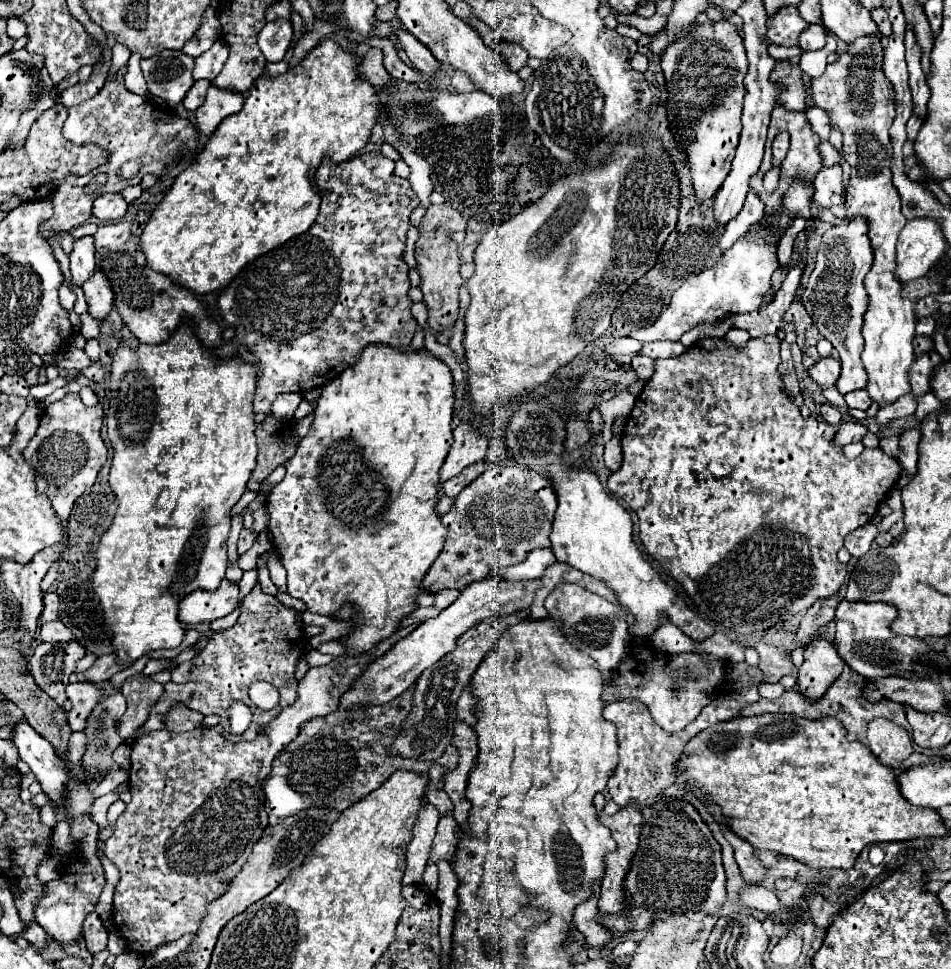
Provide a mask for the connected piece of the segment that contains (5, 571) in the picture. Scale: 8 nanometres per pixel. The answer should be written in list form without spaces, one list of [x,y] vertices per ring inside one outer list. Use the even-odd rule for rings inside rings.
[[[63,536],[59,544],[49,546],[49,548],[45,548],[45,550],[37,552],[37,554],[33,556],[33,560],[27,562],[27,564],[19,564],[19,562],[9,560],[9,558],[5,558],[3,564],[1,564],[1,576],[3,576],[3,582],[5,582],[7,590],[13,592],[15,600],[17,600],[19,606],[21,606],[21,620],[19,620],[21,630],[23,630],[23,638],[19,640],[21,648],[29,648],[29,646],[31,646],[33,636],[35,636],[35,628],[37,628],[37,620],[39,620],[39,616],[41,616],[43,602],[41,602],[41,588],[39,588],[39,584],[41,584],[43,576],[47,574],[47,570],[63,558],[63,552],[65,552],[65,550],[67,550],[67,538]]]

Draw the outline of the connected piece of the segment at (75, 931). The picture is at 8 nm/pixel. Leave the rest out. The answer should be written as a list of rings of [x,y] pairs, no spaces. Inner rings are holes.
[[[79,814],[71,822],[71,840],[75,846],[75,858],[63,866],[63,874],[57,880],[45,884],[45,892],[35,906],[35,920],[43,930],[53,936],[57,942],[75,942],[81,936],[83,920],[89,912],[95,910],[95,904],[105,886],[103,866],[97,858],[97,834],[99,826],[89,814]]]

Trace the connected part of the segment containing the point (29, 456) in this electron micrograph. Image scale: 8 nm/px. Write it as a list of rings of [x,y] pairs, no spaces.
[[[65,394],[63,400],[43,410],[37,432],[23,452],[25,462],[35,470],[37,494],[45,494],[51,500],[51,506],[63,526],[67,526],[73,502],[93,486],[103,462],[107,460],[107,448],[99,434],[101,422],[101,404],[85,406],[79,394]]]

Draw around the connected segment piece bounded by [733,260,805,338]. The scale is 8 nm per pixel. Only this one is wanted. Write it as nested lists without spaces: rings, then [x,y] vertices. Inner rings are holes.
[[[799,260],[797,266],[789,270],[787,278],[783,280],[783,286],[775,292],[773,300],[769,304],[765,304],[763,308],[759,308],[757,312],[733,316],[733,328],[747,330],[751,334],[751,338],[769,336],[769,334],[777,336],[777,332],[783,328],[783,314],[795,296],[803,270],[805,270],[805,262]]]

